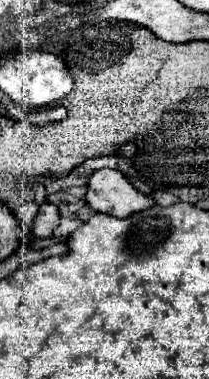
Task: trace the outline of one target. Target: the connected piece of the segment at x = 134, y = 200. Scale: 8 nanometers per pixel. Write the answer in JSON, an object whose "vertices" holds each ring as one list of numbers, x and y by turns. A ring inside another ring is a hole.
{"vertices":[[98,169,90,175,86,203,90,205,90,209,108,213,118,219,126,219,154,205,150,197,136,191,116,169]]}

